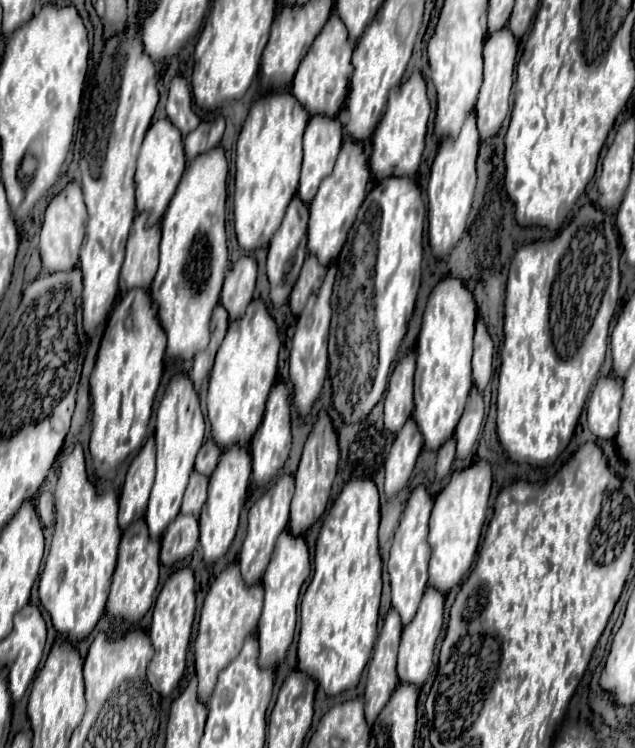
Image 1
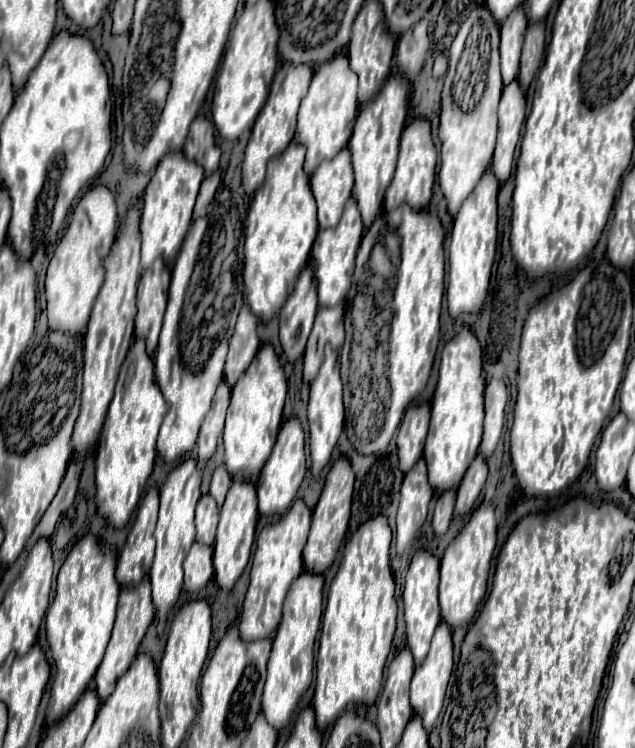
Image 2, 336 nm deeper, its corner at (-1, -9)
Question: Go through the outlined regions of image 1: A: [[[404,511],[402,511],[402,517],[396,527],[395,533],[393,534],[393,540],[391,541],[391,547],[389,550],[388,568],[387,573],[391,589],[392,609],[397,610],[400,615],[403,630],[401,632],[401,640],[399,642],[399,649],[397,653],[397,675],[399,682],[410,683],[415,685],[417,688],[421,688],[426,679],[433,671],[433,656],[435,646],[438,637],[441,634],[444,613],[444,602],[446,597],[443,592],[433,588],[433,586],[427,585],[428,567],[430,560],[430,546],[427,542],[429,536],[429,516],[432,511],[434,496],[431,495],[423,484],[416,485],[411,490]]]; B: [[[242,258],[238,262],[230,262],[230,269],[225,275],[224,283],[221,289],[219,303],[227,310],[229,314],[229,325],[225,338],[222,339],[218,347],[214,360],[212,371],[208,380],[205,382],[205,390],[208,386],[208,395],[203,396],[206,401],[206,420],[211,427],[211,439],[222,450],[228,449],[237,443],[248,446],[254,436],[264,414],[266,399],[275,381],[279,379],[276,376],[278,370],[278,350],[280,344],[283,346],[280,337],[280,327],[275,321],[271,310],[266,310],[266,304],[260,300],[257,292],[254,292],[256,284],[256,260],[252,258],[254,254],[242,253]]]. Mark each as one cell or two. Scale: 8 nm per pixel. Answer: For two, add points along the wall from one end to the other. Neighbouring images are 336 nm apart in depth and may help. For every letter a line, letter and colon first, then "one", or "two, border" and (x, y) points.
A: two, border (427, 585), (421, 595), (416, 612), (404, 627)
B: two, border (256, 295), (251, 299), (239, 317), (229, 321)

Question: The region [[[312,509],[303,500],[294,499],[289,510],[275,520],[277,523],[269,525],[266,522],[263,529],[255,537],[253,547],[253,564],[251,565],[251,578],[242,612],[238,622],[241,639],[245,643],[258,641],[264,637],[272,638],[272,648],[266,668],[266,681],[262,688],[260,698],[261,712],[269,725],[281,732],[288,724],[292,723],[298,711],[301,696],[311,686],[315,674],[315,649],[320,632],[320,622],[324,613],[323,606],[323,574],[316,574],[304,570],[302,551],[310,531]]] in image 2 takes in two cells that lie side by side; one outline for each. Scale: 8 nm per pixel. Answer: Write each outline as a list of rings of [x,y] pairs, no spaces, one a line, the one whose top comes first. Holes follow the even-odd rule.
[[[295,498],[289,510],[275,519],[279,520],[277,523],[269,525],[270,522],[266,522],[255,537],[251,578],[238,622],[240,636],[245,643],[264,637],[273,638],[277,631],[288,588],[304,570],[302,551],[308,539],[311,516],[312,509],[303,500]]]
[[[303,570],[291,582],[282,605],[282,617],[272,638],[272,648],[266,668],[266,681],[260,698],[261,712],[269,725],[281,732],[292,723],[301,696],[311,686],[315,674],[315,649],[324,613],[323,574]]]

